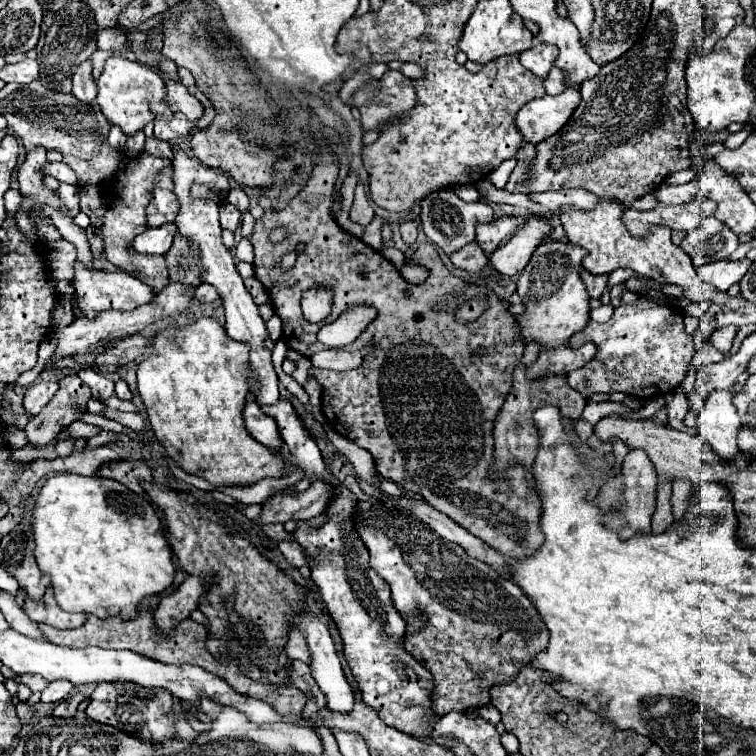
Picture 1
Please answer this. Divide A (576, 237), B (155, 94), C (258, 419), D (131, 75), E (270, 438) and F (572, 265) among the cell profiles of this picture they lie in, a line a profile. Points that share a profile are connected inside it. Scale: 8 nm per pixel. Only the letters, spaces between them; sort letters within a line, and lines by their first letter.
A
B D
C E
F

